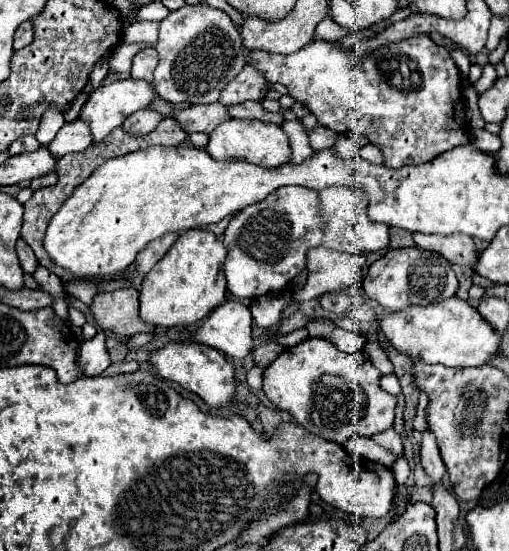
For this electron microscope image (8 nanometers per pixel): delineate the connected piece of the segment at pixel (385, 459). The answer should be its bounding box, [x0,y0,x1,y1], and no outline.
[343,437,395,467]

